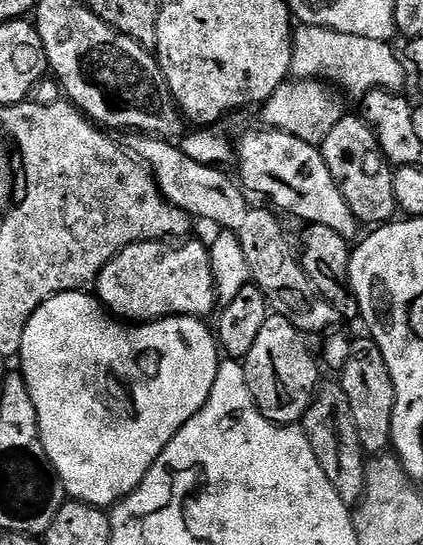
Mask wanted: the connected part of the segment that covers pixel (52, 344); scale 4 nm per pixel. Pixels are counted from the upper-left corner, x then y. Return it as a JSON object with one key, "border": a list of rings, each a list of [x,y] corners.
{"border":[[[90,291],[61,293],[48,298],[42,306],[28,319],[28,327],[24,327],[20,358],[20,372],[26,380],[28,391],[32,395],[32,403],[36,407],[38,420],[38,436],[48,455],[51,467],[58,472],[62,486],[75,501],[83,501],[99,507],[113,507],[126,497],[142,482],[144,475],[156,463],[156,459],[168,447],[168,443],[204,407],[208,395],[212,391],[212,383],[216,383],[216,375],[220,364],[220,346],[215,334],[206,326],[205,320],[197,317],[164,317],[160,321],[145,323],[123,323],[108,312],[105,305]]]}

